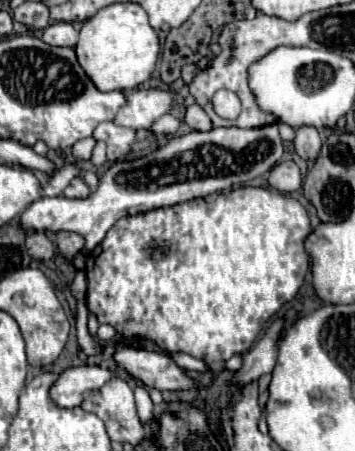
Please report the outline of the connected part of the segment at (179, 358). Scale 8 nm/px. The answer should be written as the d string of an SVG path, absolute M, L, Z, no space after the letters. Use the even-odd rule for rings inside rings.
M171 353L170 356L176 364L188 371L204 372L209 369L209 366L204 361L196 359L186 353Z

